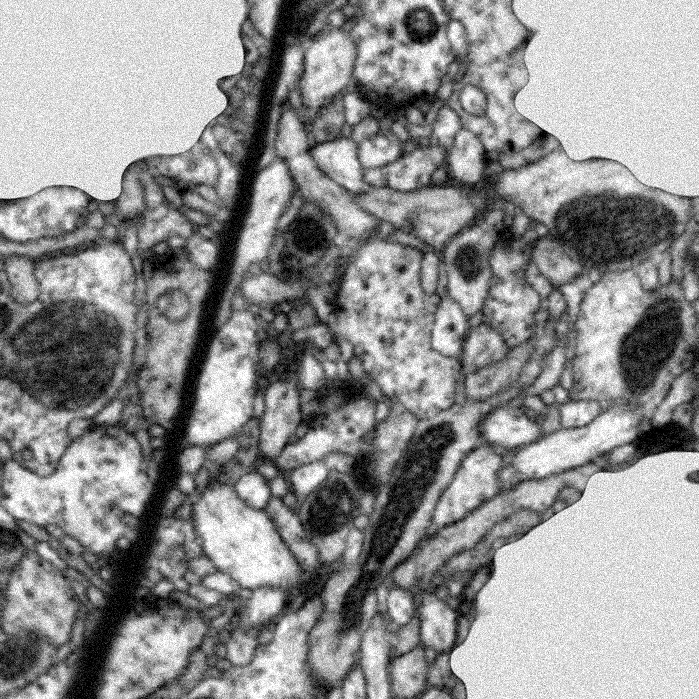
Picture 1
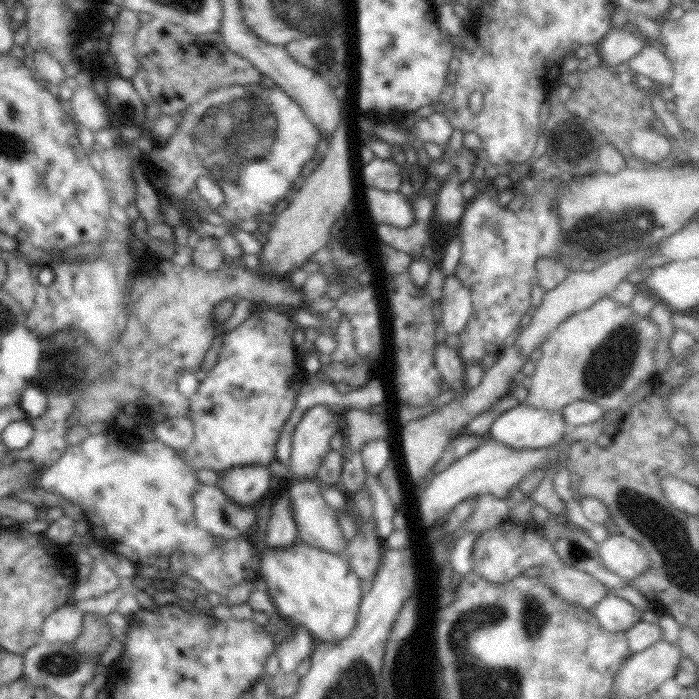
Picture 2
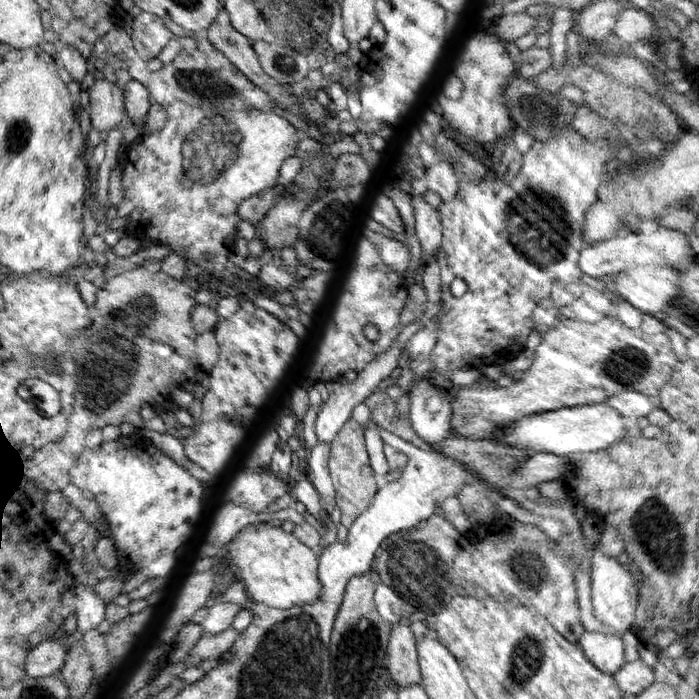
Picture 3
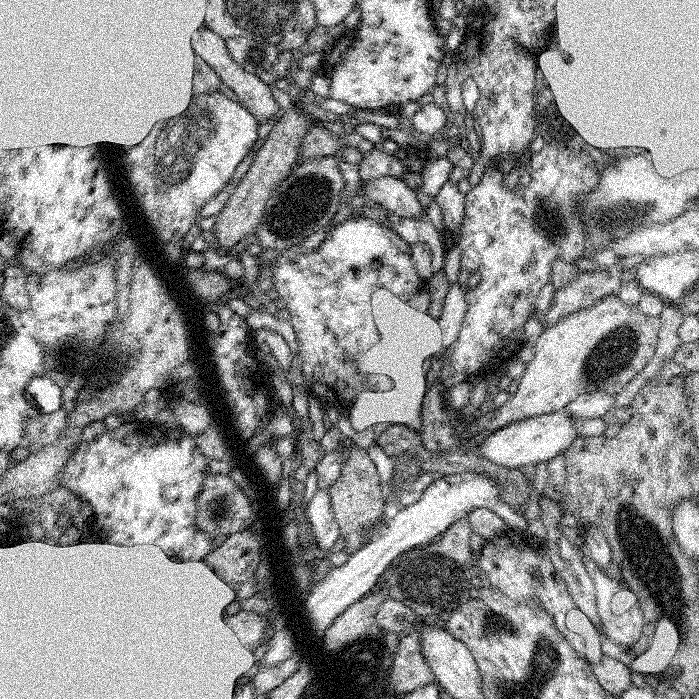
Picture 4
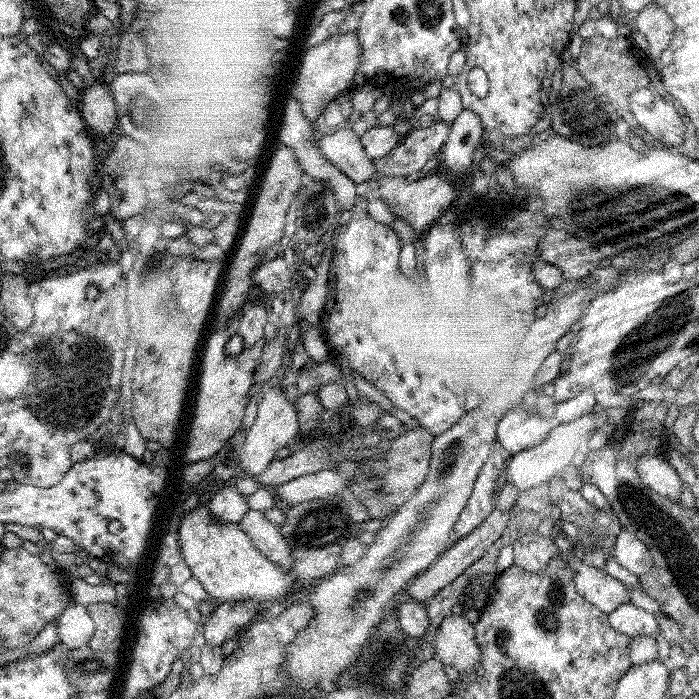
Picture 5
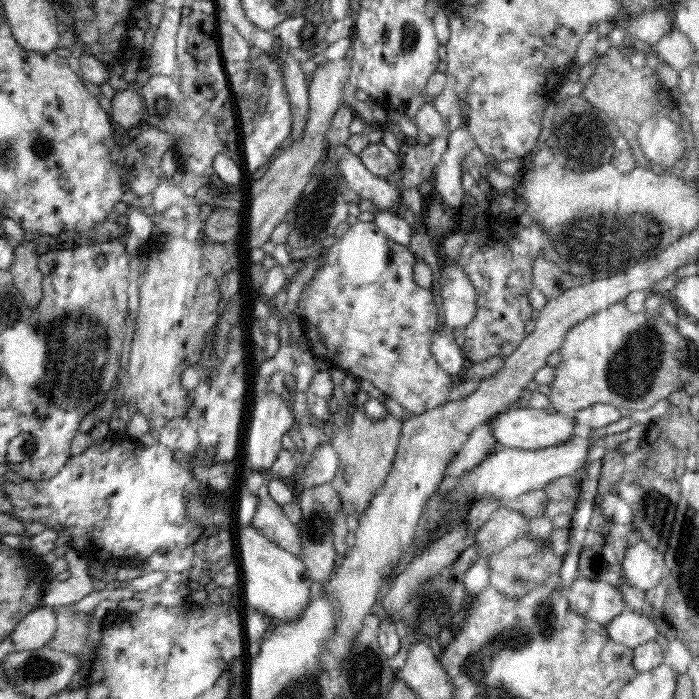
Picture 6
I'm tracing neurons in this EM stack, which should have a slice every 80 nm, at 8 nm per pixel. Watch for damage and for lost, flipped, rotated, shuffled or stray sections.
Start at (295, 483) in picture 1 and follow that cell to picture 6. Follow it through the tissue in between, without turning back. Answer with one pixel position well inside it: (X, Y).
(323, 467)

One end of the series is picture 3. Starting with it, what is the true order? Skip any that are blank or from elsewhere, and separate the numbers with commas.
3, 4, 2, 6, 5, 1

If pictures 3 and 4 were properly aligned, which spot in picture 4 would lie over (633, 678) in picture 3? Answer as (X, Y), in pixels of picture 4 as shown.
(635, 698)

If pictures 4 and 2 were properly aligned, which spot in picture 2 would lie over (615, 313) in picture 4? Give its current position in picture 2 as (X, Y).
(607, 320)

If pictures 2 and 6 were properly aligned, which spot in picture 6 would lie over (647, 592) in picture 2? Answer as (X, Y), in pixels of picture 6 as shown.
(654, 607)

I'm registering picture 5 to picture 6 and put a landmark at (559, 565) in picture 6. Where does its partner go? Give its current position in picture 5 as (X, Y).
(559, 555)

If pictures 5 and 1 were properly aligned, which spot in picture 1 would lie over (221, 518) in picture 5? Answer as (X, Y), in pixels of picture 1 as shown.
(244, 507)

